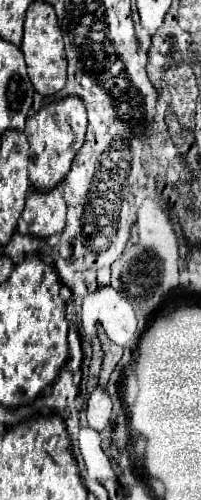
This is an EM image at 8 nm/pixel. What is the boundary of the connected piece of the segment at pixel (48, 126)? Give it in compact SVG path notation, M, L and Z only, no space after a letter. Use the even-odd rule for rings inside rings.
M76 96L42 106L42 110L34 116L34 122L28 122L26 136L32 150L30 184L36 190L52 190L66 178L76 152L84 144L84 134L86 134L86 108L82 100Z

